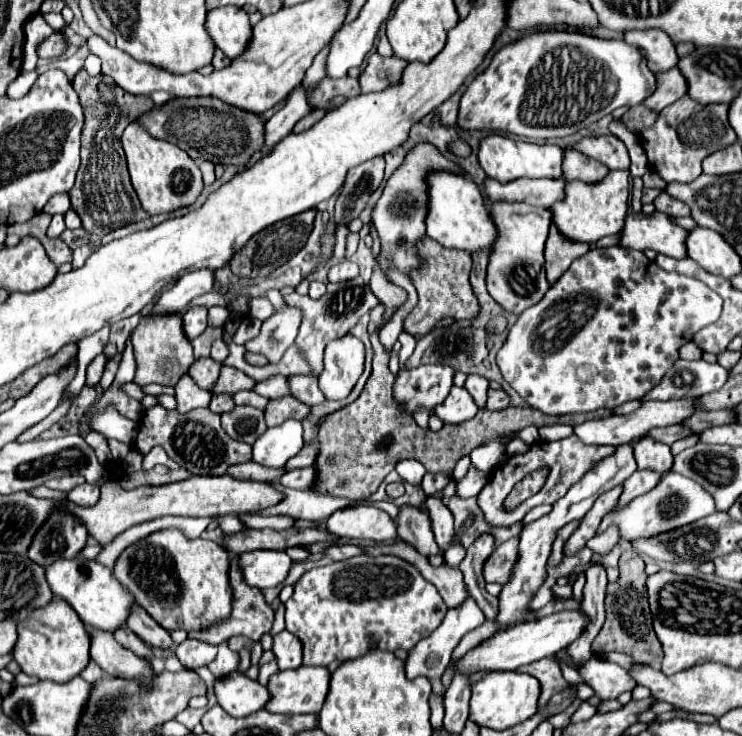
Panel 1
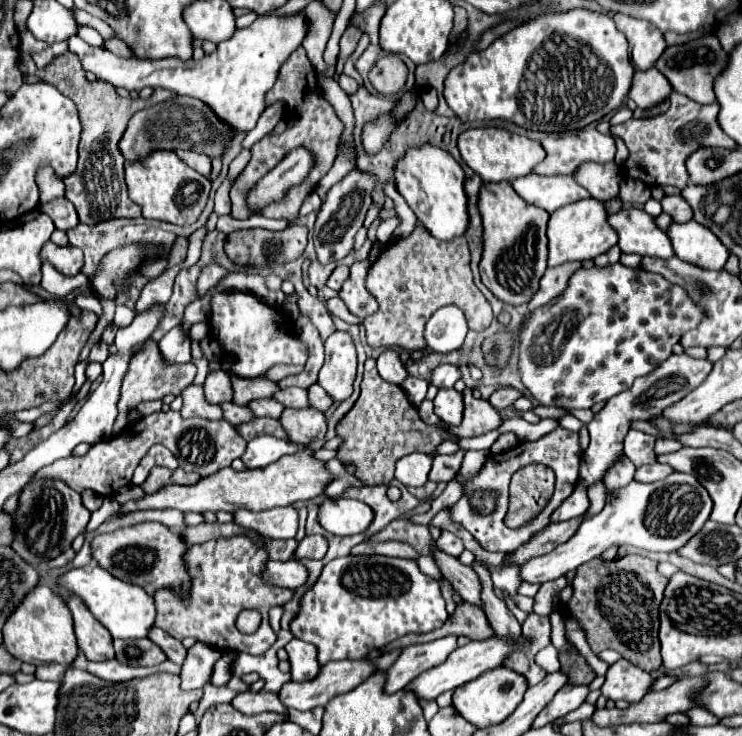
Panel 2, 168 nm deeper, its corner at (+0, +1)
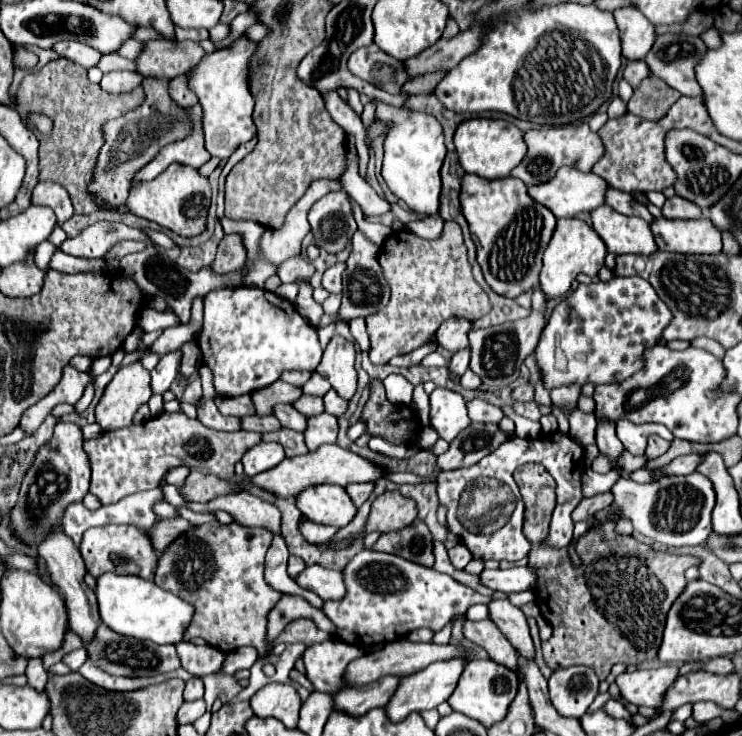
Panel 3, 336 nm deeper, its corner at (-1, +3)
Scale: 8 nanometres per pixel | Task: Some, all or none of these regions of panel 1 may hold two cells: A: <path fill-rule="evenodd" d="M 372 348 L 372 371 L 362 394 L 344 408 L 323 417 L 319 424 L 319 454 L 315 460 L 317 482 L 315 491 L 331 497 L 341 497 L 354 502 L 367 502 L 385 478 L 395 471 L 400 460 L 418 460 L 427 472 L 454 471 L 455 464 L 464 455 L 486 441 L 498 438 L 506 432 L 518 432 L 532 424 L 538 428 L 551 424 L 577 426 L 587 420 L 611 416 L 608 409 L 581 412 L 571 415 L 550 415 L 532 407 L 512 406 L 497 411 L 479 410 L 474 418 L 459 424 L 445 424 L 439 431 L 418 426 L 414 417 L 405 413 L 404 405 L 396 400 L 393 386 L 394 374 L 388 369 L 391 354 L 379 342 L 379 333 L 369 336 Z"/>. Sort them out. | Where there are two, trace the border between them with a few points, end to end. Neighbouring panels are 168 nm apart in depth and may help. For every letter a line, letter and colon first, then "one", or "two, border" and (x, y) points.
A: one

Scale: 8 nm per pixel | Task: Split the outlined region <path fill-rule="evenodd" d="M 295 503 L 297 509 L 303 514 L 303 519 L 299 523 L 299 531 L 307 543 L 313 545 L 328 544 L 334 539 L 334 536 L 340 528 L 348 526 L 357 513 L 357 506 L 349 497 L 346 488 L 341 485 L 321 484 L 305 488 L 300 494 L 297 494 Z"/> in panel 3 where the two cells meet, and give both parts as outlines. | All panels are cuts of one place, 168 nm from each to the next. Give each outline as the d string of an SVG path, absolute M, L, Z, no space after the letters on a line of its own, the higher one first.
M321 484L305 488L295 503L303 518L319 525L343 528L352 522L357 506L341 485Z
M303 518L299 523L299 531L307 543L321 545L332 541L340 528L319 525L319 523L312 523L312 521Z

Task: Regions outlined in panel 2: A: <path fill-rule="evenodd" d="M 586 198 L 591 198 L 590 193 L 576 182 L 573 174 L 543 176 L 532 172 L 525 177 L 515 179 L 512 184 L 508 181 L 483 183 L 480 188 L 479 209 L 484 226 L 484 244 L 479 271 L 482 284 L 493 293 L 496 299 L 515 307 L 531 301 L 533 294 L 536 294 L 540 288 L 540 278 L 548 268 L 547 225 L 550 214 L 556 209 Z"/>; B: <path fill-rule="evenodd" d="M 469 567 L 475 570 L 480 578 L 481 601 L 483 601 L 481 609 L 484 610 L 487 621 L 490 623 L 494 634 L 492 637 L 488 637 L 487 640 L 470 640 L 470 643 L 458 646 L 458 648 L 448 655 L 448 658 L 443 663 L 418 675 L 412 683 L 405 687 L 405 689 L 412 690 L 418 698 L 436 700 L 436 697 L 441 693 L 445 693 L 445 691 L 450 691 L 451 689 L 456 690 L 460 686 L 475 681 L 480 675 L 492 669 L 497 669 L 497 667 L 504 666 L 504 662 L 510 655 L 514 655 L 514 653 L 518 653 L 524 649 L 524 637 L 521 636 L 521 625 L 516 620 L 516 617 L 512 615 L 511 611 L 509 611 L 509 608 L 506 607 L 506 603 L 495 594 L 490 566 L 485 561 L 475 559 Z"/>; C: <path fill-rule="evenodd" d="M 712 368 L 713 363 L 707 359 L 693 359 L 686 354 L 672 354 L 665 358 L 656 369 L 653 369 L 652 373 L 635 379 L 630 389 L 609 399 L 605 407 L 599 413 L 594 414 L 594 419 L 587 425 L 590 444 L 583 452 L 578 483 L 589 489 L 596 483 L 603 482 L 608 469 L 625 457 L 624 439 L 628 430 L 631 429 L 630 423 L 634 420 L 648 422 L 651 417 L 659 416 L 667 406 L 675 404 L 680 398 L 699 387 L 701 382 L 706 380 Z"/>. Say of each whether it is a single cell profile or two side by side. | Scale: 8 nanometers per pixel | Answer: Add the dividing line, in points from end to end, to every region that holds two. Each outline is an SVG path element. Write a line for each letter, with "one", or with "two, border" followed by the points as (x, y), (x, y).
A: two, border (512, 184), (511, 187), (521, 198), (529, 204), (543, 208), (549, 214)
B: two, border (494, 634), (508, 635), (521, 636)
C: one

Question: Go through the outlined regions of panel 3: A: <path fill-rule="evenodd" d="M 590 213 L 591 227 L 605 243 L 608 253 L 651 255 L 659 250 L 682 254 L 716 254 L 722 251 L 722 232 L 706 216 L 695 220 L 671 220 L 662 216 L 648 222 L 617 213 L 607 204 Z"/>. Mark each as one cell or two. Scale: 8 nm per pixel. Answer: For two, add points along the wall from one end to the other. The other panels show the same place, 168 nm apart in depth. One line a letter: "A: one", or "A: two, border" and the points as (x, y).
A: two, border (650, 222), (649, 228), (658, 249)

